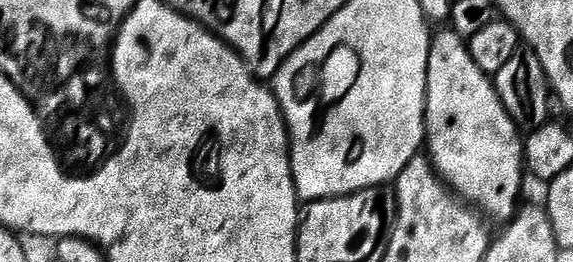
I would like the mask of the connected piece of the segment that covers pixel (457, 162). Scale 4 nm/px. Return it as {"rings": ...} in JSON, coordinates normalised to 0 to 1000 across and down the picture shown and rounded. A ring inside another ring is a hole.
{"rings":[[[771,111],[771,118],[756,137],[750,153],[750,198],[747,202],[747,324],[743,328],[743,538],[742,573],[747,580],[747,603],[757,630],[759,653],[764,656],[773,698],[787,718],[794,744],[805,752],[812,771],[825,782],[843,824],[853,828],[857,840],[876,836],[874,844],[888,844],[904,817],[908,802],[908,771],[904,756],[911,744],[911,679],[920,679],[921,641],[918,634],[918,569],[914,557],[914,515],[908,496],[897,450],[887,431],[887,416],[878,401],[876,378],[869,363],[869,340],[862,324],[860,298],[845,279],[845,263],[838,263],[838,248],[831,248],[831,233],[824,233],[824,202],[815,153],[805,149],[791,111]]]}

